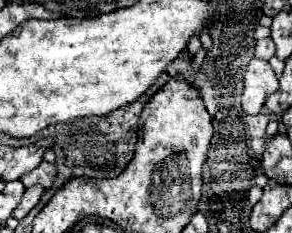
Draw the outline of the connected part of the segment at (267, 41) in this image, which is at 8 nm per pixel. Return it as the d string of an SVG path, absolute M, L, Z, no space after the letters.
M262 38L262 40L256 40L256 58L264 58L268 60L270 56L274 56L274 42L272 38Z

